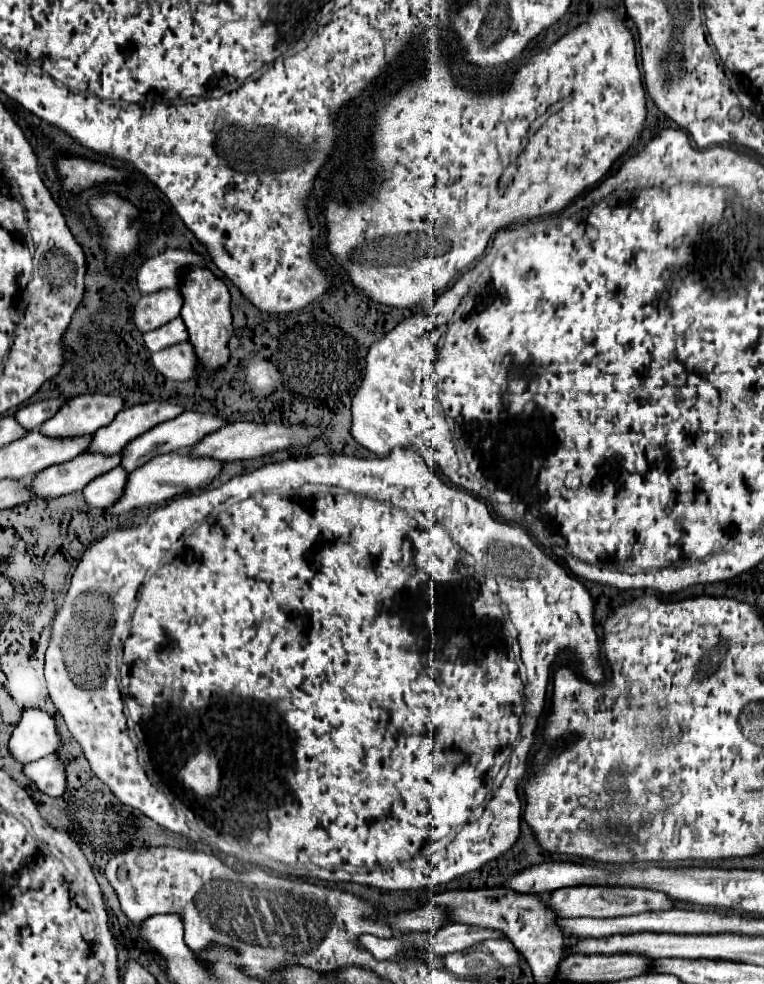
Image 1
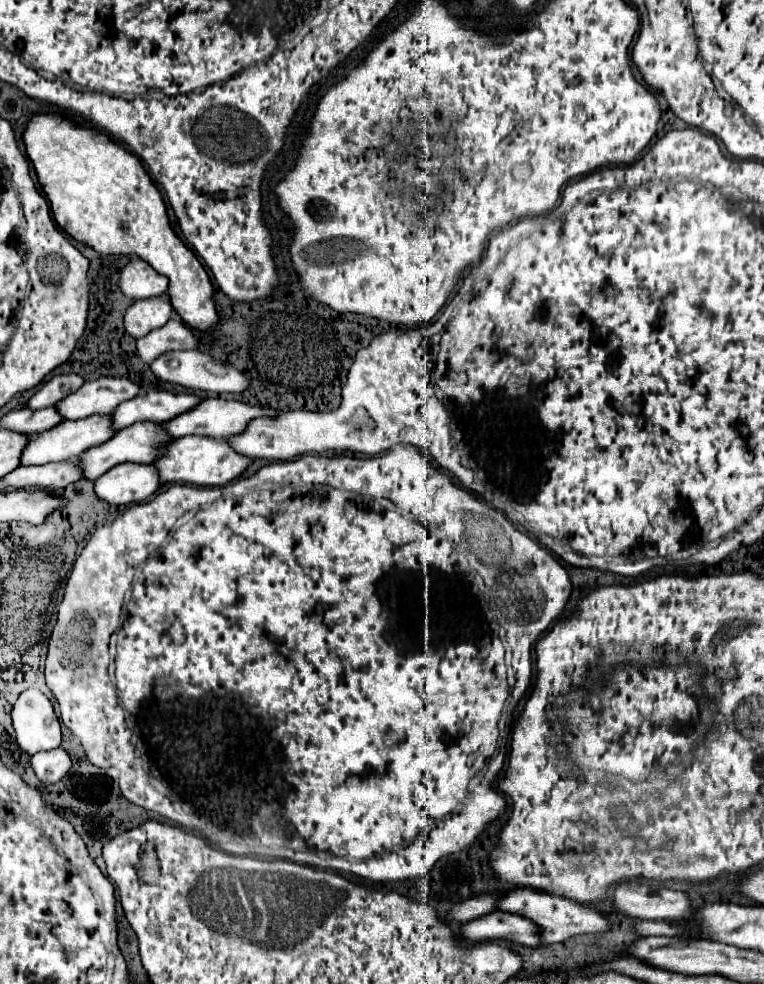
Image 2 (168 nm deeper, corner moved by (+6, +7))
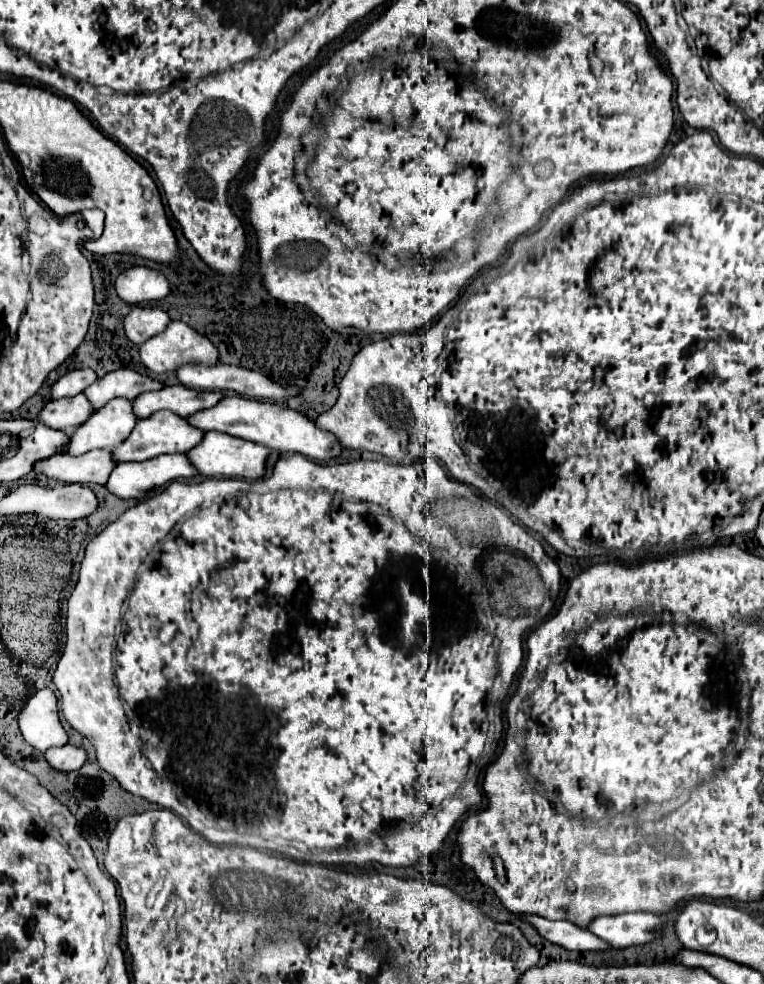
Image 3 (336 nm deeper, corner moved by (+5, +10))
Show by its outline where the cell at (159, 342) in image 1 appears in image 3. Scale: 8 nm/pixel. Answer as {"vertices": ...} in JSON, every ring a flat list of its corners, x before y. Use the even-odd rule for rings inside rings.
{"vertices":[[171,321,163,333,147,339,141,347,139,347,139,353,141,353,141,361,145,363,145,367,153,373,167,373,167,371,175,371,179,365,183,363,215,363,217,361,217,349,215,345,199,335,195,329,191,329,187,323,183,321]]}

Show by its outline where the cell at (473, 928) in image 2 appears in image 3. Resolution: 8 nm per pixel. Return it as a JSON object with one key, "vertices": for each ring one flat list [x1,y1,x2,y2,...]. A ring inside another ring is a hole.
{"vertices":[[521,915,521,919,529,923,531,927,535,927,535,931,543,939,555,945,561,945,565,949,571,949,571,951,601,951,609,947,605,941,595,937,591,931,579,929,575,923,565,921,565,919,551,921,539,915]]}

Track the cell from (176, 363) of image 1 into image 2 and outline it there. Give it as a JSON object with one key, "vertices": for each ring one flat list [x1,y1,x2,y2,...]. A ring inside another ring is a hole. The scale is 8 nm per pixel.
{"vertices":[[178,350,178,352,166,352,162,354,158,360,154,360,154,364,150,364,152,372,170,382,170,384,180,384,184,388,192,388,192,390,204,390,204,392,232,392,232,394,242,394,244,390,250,388,248,378,234,370,230,364,222,364,218,360,214,360,210,354,193,350]]}

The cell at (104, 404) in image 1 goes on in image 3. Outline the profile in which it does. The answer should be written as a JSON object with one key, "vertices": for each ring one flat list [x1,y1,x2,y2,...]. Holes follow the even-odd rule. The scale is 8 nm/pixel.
{"vertices":[[117,369,117,371,107,373,105,377,97,379,93,385,89,385,83,391,83,395,91,401,93,411,97,411,115,397,133,401,137,395,141,395,145,391,157,391,161,387,163,385,159,381,155,381,147,375,141,375,133,369]]}

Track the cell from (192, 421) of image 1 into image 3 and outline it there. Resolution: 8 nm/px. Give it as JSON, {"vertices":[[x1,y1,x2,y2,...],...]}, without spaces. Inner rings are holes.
{"vertices":[[225,395,215,407,191,415,191,417,187,417,187,421,201,431,221,431,221,433,227,433,233,437,261,443,275,451,301,453,315,461,325,461,325,459,337,457,341,451,337,439,331,433,319,429,305,415,301,415,293,409,281,407,277,403,271,403,271,401,255,401,255,399,239,397,239,395]]}

